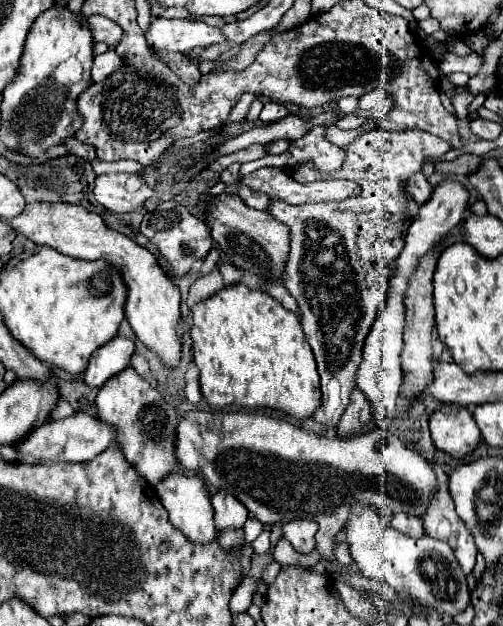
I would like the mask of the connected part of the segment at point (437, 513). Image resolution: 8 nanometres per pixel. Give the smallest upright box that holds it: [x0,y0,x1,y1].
[423,463,477,575]

